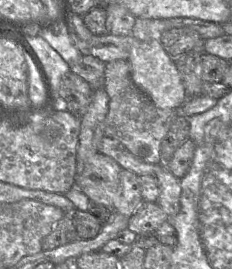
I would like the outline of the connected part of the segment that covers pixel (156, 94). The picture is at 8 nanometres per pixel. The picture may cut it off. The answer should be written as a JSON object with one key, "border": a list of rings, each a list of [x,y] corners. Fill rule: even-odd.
{"border":[[[159,40],[135,43],[127,59],[135,85],[161,109],[179,109],[186,101],[186,93],[175,61],[164,50]]]}

